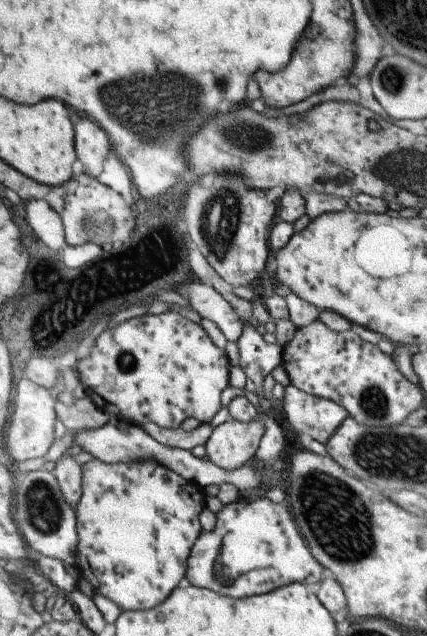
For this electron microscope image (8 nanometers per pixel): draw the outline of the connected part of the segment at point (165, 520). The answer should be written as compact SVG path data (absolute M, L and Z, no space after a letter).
M92 459L83 464L83 495L76 507L76 520L79 520L79 551L77 554L75 567L79 570L80 576L87 580L94 588L96 594L104 595L116 602L123 611L140 611L153 609L162 604L176 590L182 578L187 578L189 558L192 554L192 547L202 534L203 525L200 522L200 516L203 515L204 504L206 504L206 494L204 486L198 486L198 483L186 480L178 472L172 472L172 468L160 464L160 460L142 460L132 461L128 464L116 462L110 464L100 459Z

